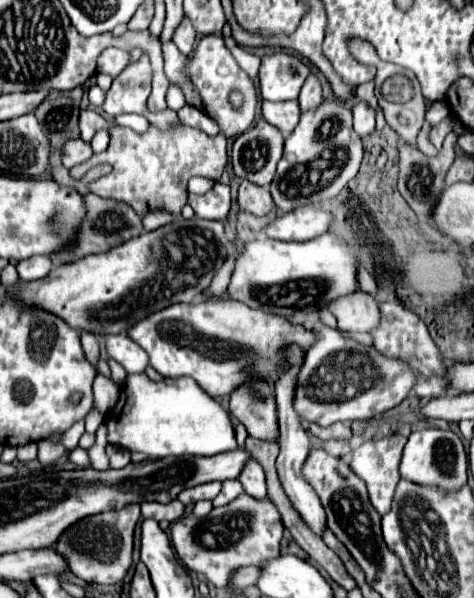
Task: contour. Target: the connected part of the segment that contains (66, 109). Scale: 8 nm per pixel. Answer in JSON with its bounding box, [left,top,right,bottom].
[33,87,97,195]

